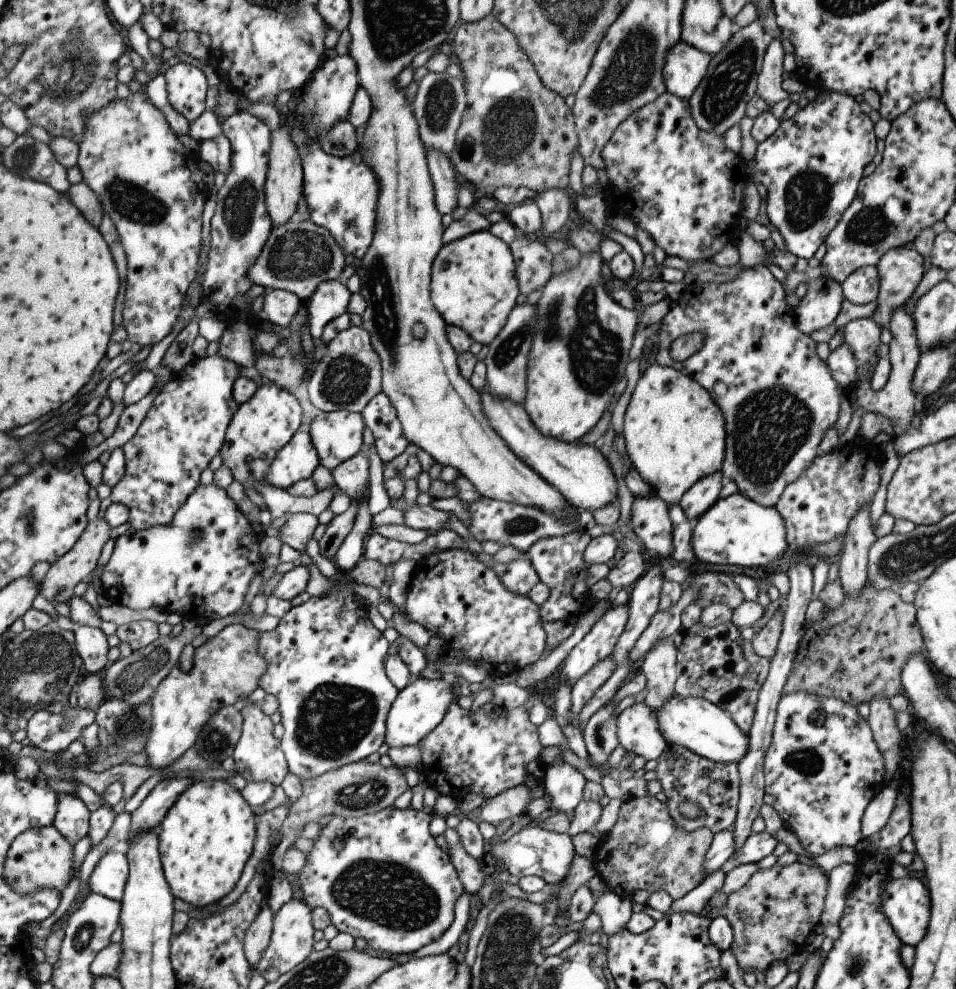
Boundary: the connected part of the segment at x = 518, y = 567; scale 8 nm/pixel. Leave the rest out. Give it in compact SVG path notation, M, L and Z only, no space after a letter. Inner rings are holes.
M484 552L477 555L477 558L485 566L492 568L496 572L496 576L502 580L502 584L508 590L512 590L514 594L527 596L528 592L540 581L538 572L534 570L534 566L527 556L506 564L494 562L492 557Z

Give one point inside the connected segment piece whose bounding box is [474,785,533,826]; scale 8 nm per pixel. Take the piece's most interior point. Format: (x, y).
(511, 803)

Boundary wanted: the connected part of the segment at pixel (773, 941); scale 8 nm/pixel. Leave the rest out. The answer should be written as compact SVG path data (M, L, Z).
M798 861L788 866L776 864L768 869L759 869L740 890L728 896L724 908L720 908L720 915L732 926L733 942L730 950L742 973L754 970L765 972L773 963L786 961L789 956L805 952L808 937L821 925L828 890L826 874L820 867L819 870L810 869Z

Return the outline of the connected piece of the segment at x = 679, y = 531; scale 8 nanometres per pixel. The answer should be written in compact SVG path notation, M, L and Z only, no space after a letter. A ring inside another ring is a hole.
M667 504L667 507L674 536L674 554L671 561L690 564L695 557L691 546L694 523L686 518L680 504Z

